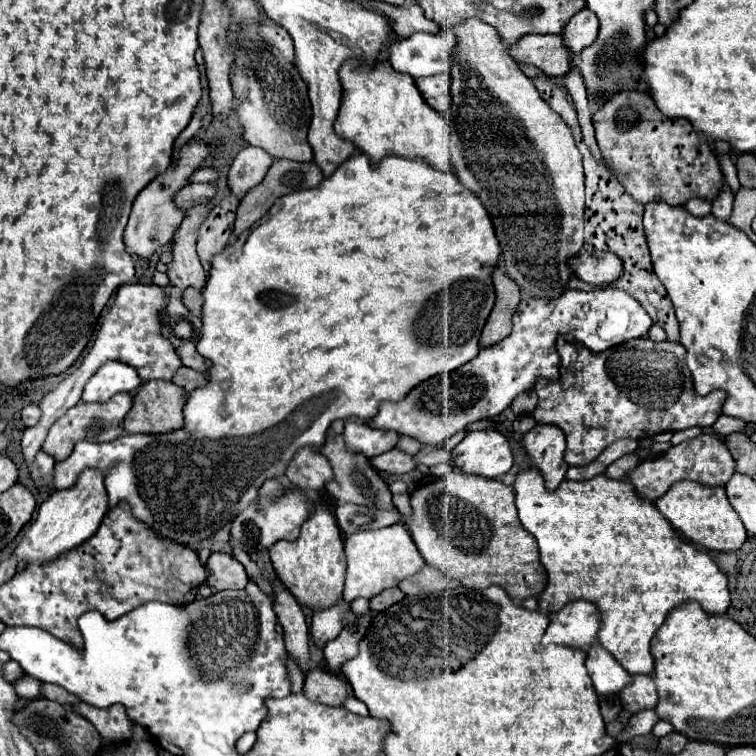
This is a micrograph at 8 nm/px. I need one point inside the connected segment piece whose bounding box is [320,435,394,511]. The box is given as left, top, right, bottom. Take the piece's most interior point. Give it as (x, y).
(356, 483)

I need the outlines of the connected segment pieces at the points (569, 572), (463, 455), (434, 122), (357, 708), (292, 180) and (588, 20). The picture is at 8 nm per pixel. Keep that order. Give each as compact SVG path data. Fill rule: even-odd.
M530 467L520 471L514 479L514 495L520 521L526 531L530 531L540 549L540 561L548 573L548 585L538 595L540 611L556 613L570 601L590 601L602 611L600 643L620 661L620 665L636 673L652 673L654 659L650 655L650 639L664 623L670 609L682 601L696 599L706 613L722 615L730 605L728 579L720 567L710 559L708 553L692 547L684 537L680 537L672 525L660 515L656 505L640 493L634 491L630 481L614 481L610 477L596 475L588 481L570 481L558 485L556 491L544 487L544 477L538 469Z
M494 429L468 431L466 437L452 449L450 459L464 473L494 479L512 467L512 451L508 439Z
M388 61L378 63L372 71L348 63L348 67L342 67L340 77L344 83L344 103L334 123L336 135L354 143L356 149L370 157L372 165L378 165L388 155L396 155L422 159L440 171L454 169L448 151L450 127L438 111L432 111L432 107L424 103L412 77L394 73Z
M350 697L348 699L348 703L344 705L350 713L356 713L356 715L362 715L362 717L368 717L370 713L368 713L368 707L362 703L362 701L358 701L356 697Z
M276 159L272 163L272 167L268 169L266 177L262 179L262 183L258 183L256 187L252 187L240 201L240 207L238 207L238 213L236 213L236 225L234 225L234 233L240 235L242 231L250 229L260 217L264 217L270 207L274 205L274 201L282 195L288 195L288 193L294 193L294 191L302 191L302 189L314 189L320 185L320 181L324 179L320 167L314 163L314 161L308 161L308 163L300 163L300 161L288 161L288 159Z
M588 7L578 11L562 29L562 41L572 55L580 55L584 47L596 41L596 35L598 35L598 17Z

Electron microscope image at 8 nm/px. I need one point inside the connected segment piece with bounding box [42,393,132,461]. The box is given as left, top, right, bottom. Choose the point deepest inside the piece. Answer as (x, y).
(100, 421)

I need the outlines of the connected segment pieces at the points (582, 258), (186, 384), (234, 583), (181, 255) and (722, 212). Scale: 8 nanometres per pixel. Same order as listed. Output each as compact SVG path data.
M582 251L568 261L570 271L584 283L604 285L622 275L622 261L614 253Z
M182 365L182 367L174 373L172 381L174 381L178 387L186 389L186 391L194 391L196 387L202 387L202 385L206 383L206 375L200 373L200 371L192 371L190 367L184 367L184 365Z
M212 553L208 563L206 563L206 567L210 571L206 583L210 587L214 587L216 591L222 591L222 589L244 589L246 583L248 583L244 567L232 555Z
M210 201L190 207L184 213L184 221L176 229L176 235L170 243L172 261L168 263L166 275L170 277L170 283L180 291L186 287L202 289L206 283L206 271L202 269L198 255L196 255L196 237L198 237L200 225L206 221L210 209L212 209Z
M722 183L718 197L712 201L712 215L726 221L730 217L730 213L732 213L732 201L734 201L732 189L728 187L728 183Z

